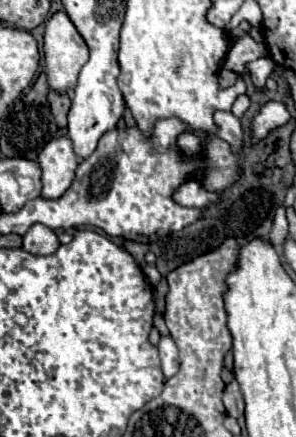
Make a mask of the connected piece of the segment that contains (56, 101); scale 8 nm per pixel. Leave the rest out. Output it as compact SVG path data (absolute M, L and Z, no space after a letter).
M49 91L49 103L51 103L51 111L59 123L59 127L67 125L67 111L71 105L71 99L67 93L59 93L59 91Z

